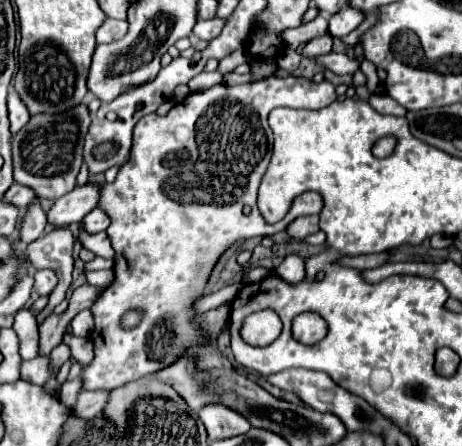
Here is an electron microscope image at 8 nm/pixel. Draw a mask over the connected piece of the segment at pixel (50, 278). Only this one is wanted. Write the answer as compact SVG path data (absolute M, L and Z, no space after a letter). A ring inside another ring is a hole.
M36 270L34 272L34 290L40 294L40 296L50 296L50 292L54 290L54 286L58 284L58 278L52 270Z

